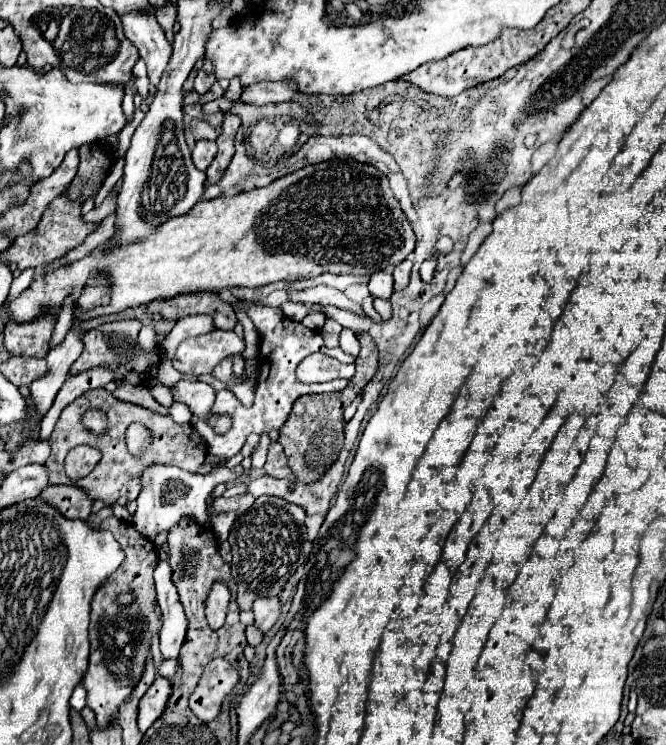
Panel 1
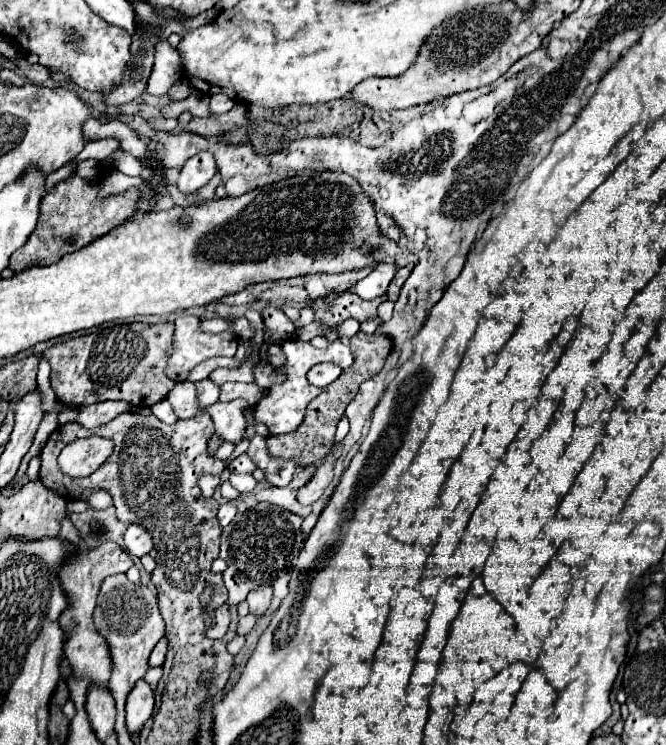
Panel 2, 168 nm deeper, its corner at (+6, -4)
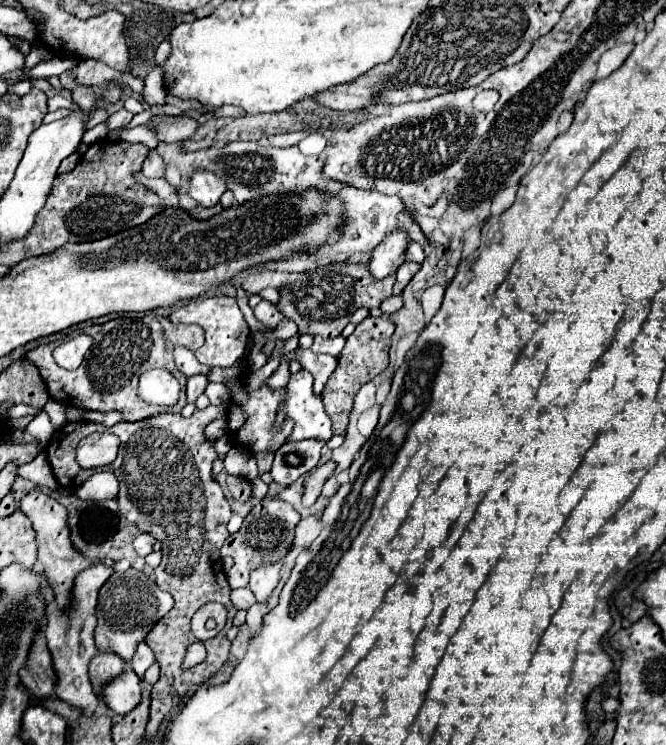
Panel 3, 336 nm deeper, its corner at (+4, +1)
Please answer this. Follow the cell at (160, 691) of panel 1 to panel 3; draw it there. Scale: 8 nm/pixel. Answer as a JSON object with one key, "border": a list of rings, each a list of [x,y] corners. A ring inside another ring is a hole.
{"border":[[[125,669],[111,685],[103,685],[103,693],[97,693],[97,697],[117,715],[125,715],[141,699],[141,679],[135,675],[133,669]]]}

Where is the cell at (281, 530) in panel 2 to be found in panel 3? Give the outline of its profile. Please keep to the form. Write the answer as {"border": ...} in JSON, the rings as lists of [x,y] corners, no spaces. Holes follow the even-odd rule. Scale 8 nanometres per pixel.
{"border":[[[265,497],[257,507],[253,507],[253,511],[245,517],[241,531],[231,535],[221,547],[221,553],[235,559],[235,565],[231,567],[231,571],[227,575],[231,589],[245,587],[249,583],[249,573],[253,567],[259,567],[259,565],[271,563],[271,561],[281,561],[291,547],[293,533],[295,533],[293,529],[297,523],[299,523],[299,513],[289,503],[285,503],[277,497],[273,497],[273,499]]]}

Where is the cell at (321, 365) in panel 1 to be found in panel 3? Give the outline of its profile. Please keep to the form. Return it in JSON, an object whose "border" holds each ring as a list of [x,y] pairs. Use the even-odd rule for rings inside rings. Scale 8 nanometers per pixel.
{"border":[[[311,349],[307,351],[299,351],[299,353],[291,353],[291,359],[301,361],[303,369],[311,371],[315,383],[313,383],[313,393],[321,395],[329,375],[335,371],[337,367],[337,357],[333,355],[321,355],[321,353],[313,353]]]}

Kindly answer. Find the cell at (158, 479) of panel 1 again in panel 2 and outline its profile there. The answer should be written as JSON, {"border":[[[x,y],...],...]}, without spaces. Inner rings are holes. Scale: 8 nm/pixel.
{"border":[[[129,524],[125,532],[125,548],[137,558],[149,554],[153,550],[153,538],[149,530],[145,530],[141,524]]]}

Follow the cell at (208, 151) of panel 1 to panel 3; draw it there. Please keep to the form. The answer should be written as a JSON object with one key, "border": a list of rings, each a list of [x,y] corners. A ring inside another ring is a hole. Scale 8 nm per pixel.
{"border":[[[197,171],[189,181],[189,197],[193,197],[203,207],[215,207],[225,191],[225,181],[209,171]]]}

